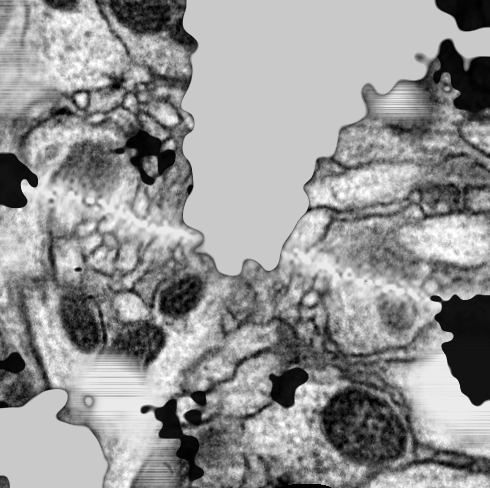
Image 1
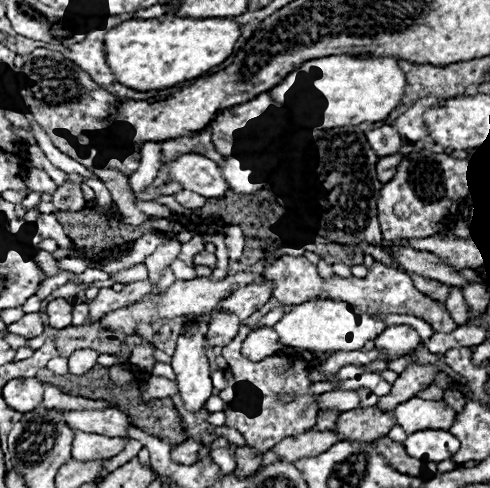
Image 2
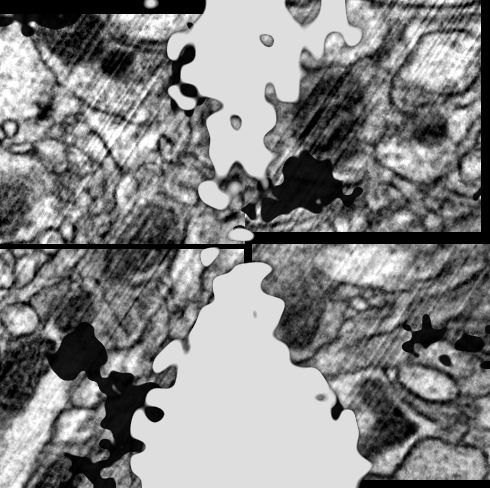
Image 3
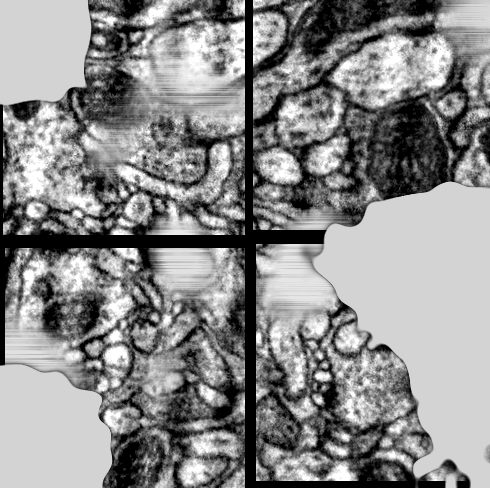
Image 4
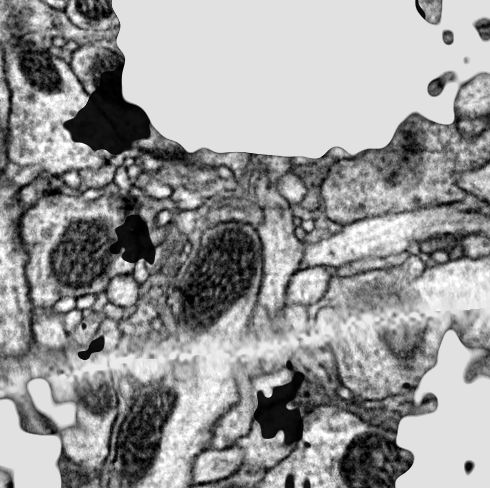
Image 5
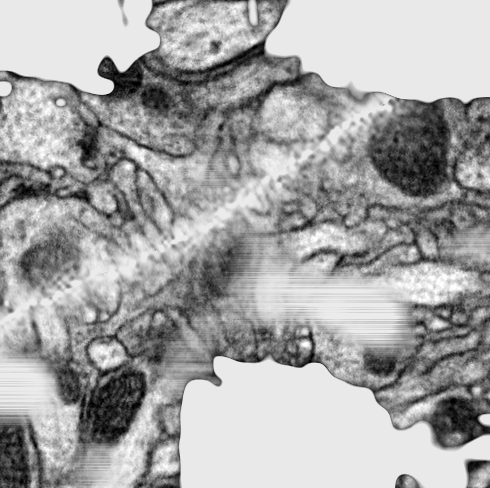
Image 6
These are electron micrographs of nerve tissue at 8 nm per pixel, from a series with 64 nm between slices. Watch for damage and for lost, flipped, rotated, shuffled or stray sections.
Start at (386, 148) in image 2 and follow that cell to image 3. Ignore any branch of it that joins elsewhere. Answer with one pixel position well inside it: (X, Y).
(398, 56)

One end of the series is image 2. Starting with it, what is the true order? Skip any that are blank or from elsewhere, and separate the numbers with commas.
2, 4, 6, 3, 1, 5

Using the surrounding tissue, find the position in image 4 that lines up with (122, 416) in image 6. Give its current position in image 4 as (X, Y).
(144, 479)

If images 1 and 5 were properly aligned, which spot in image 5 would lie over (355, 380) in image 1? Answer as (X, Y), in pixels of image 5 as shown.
(371, 425)

